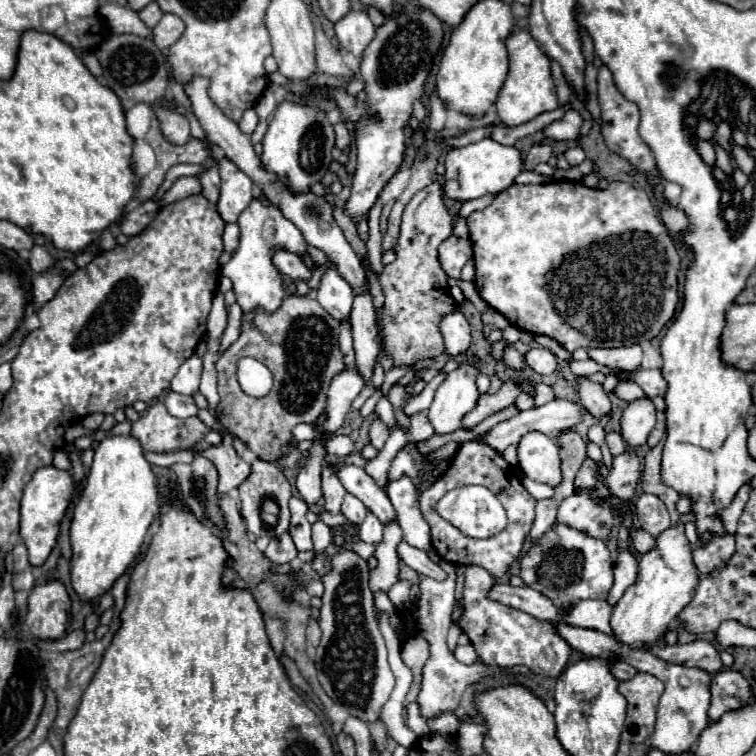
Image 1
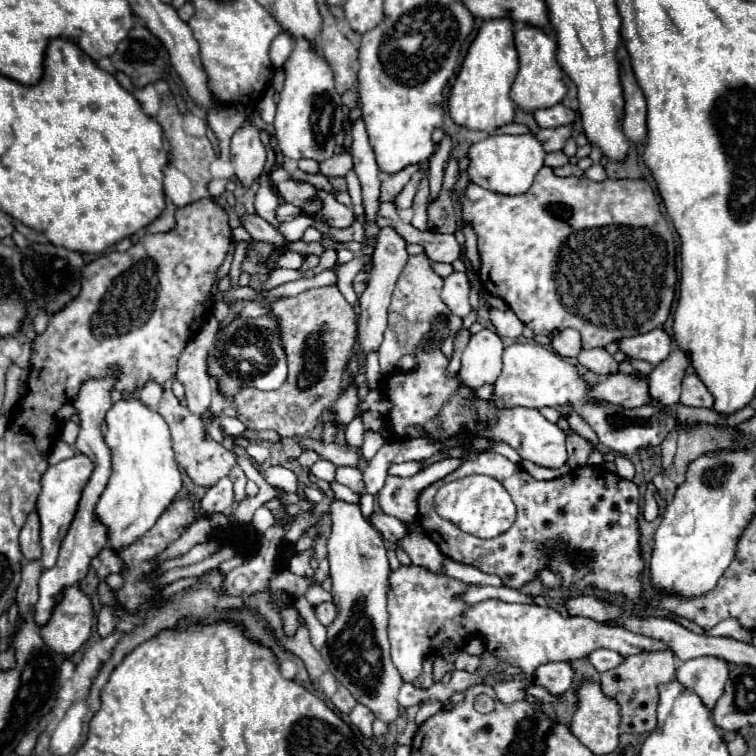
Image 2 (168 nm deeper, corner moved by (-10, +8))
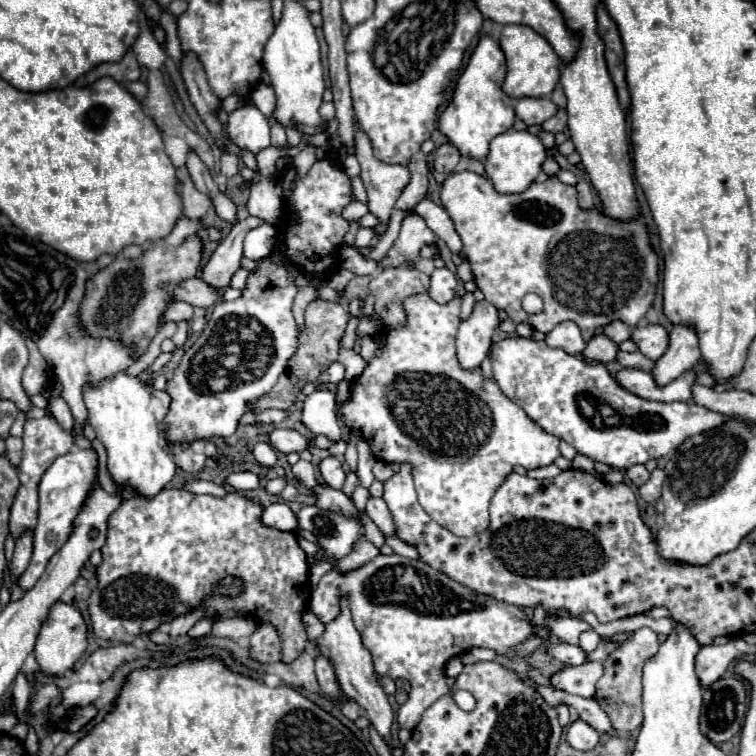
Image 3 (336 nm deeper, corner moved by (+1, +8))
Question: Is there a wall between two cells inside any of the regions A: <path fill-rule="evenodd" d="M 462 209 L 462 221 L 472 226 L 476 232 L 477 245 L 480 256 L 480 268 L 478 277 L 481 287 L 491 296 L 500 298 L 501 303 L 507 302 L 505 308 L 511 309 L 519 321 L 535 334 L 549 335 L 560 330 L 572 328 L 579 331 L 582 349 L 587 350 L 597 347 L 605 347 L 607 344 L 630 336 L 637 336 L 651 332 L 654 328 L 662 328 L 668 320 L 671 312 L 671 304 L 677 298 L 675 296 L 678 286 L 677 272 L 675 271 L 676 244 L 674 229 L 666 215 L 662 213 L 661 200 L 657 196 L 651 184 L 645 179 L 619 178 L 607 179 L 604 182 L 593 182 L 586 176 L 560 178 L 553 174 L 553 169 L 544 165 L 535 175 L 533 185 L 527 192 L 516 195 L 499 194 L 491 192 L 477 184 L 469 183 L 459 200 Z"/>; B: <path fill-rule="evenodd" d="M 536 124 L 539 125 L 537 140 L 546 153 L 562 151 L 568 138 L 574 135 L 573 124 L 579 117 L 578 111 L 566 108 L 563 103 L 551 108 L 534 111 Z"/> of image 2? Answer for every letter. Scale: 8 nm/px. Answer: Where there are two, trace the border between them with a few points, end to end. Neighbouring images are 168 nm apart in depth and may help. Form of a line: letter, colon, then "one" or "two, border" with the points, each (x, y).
A: one
B: two, border (572, 127), (567, 124), (540, 129)

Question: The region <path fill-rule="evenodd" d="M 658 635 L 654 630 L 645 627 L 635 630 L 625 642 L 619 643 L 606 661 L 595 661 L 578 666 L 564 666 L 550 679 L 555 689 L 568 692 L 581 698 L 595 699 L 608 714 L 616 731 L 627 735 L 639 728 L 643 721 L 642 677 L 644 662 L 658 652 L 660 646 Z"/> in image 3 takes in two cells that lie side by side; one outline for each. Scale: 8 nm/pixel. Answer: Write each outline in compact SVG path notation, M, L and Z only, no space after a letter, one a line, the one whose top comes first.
M645 627L635 630L625 642L619 643L615 651L611 652L604 664L604 674L596 686L595 700L612 721L616 731L627 735L635 728L639 728L643 721L642 677L644 662L658 652L660 646L658 635L654 630Z
M590 661L578 666L564 666L550 679L555 689L581 698L595 699L596 686L603 674L603 662Z

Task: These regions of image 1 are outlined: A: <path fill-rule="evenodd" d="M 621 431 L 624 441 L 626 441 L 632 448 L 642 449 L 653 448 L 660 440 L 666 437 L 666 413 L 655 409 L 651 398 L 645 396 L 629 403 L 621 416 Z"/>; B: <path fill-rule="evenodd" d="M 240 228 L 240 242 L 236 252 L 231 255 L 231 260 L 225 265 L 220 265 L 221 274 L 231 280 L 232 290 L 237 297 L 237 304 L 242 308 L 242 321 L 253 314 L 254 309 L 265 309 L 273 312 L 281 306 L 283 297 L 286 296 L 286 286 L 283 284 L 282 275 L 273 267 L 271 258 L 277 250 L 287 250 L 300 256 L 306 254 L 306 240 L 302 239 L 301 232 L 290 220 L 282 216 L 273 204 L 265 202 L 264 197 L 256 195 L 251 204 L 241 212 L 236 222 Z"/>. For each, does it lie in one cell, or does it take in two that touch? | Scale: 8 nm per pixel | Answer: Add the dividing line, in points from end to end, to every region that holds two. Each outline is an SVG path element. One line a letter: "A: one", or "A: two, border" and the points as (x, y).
A: two, border (658, 412), (655, 423), (646, 439), (645, 447)
B: one

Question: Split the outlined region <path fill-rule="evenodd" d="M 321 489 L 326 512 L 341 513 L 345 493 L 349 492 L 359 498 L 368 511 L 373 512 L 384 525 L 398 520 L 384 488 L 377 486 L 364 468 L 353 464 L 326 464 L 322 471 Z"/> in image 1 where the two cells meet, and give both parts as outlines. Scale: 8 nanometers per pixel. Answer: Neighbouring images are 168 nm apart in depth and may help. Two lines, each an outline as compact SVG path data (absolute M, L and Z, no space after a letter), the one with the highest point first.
M329 463L324 465L322 471L321 489L322 496L325 499L324 509L331 514L339 514L342 512L341 507L346 493L335 471L341 466L341 463Z
M344 464L335 471L345 491L359 498L368 511L373 512L381 523L385 525L389 521L398 520L396 510L391 505L384 488L377 486L375 480L367 474L364 468Z

